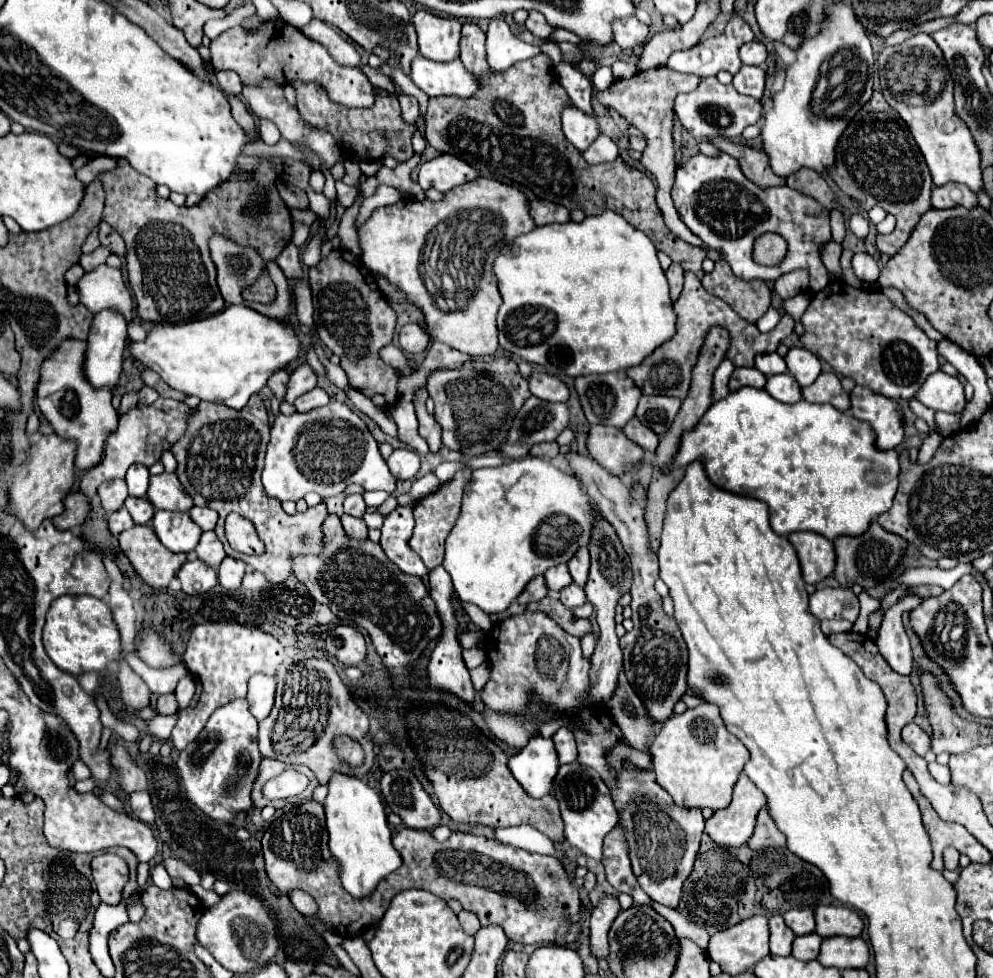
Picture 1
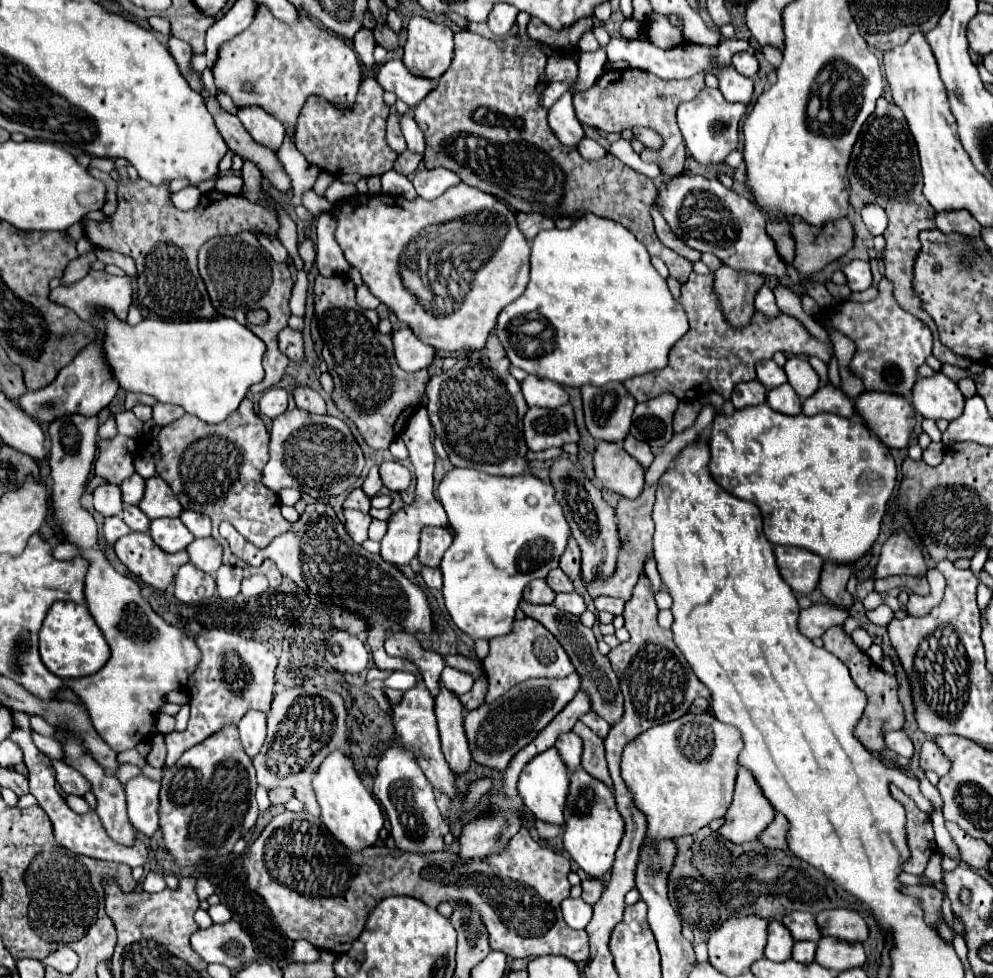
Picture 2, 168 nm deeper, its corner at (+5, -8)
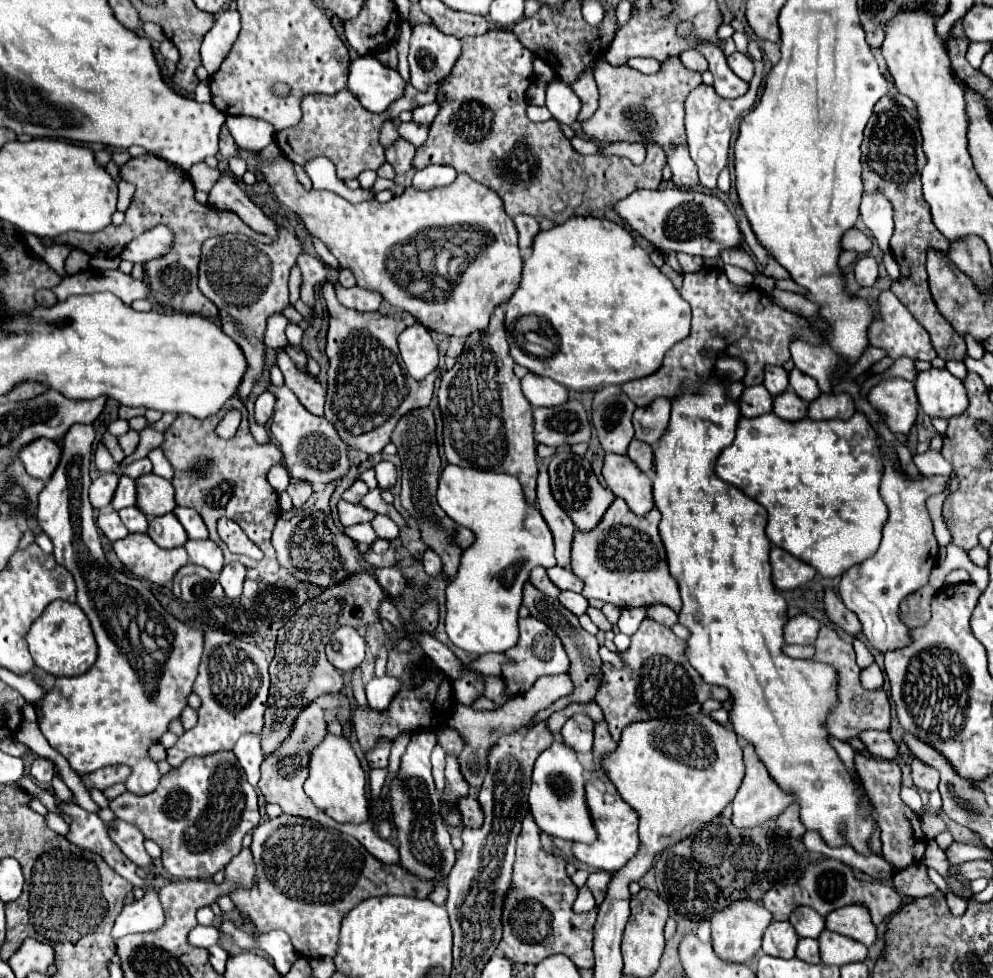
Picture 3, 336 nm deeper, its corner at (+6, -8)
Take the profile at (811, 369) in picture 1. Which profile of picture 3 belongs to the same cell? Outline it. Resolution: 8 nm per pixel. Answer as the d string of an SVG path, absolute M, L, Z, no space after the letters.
M794 369L794 371L790 373L790 387L792 387L792 391L798 393L806 403L814 401L814 399L820 395L818 383L816 383L810 375L802 373L800 369Z

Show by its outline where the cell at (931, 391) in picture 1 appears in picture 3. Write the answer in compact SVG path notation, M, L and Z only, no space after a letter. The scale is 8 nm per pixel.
M928 369L916 377L916 393L920 407L930 417L950 419L962 415L968 407L964 383L948 373L948 369Z

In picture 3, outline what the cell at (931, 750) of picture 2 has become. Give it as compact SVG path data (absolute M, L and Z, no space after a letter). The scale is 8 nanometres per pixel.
M914 759L912 763L912 781L916 789L924 789L924 791L936 791L938 789L938 771L934 767L928 767L924 763L920 763L918 759Z

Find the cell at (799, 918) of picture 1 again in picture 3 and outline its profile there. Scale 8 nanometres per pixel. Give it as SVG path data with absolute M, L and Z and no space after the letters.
M798 907L790 915L790 923L794 925L794 929L800 937L816 939L820 935L820 931L824 929L824 917L818 915L812 907Z

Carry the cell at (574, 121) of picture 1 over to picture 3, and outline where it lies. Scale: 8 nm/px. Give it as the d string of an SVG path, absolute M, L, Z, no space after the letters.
M552 81L546 87L546 107L556 121L572 125L580 113L582 103L578 95L570 89L570 85L562 81Z

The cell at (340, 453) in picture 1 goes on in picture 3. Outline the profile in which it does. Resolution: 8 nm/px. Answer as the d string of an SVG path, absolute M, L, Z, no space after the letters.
M268 383L266 391L270 391L276 397L270 431L276 443L280 445L280 451L284 455L284 467L288 469L288 473L294 479L308 483L330 483L342 479L348 473L350 461L346 453L348 449L344 441L338 437L334 425L326 421L326 417L316 417L310 411L306 411L288 387Z

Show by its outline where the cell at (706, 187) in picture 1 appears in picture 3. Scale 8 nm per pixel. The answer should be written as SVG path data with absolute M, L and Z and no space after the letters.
M678 187L668 189L640 189L614 205L614 211L644 239L660 251L678 251L698 255L702 259L718 257L720 251L740 247L742 235L726 205L712 195L684 191Z

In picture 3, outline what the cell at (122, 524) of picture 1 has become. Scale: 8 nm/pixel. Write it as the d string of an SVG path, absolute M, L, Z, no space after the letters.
M104 509L98 513L98 519L96 519L100 531L108 537L110 543L118 541L118 539L124 539L128 535L128 529L124 527L124 523L120 521L118 513L114 509Z

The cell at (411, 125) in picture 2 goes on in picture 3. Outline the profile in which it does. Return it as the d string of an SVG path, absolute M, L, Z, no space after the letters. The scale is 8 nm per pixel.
M434 101L434 103L428 103L428 105L422 105L422 107L418 107L418 109L414 109L414 121L416 123L432 123L432 119L436 117L436 113L438 113L438 109L440 109L440 103L438 101Z

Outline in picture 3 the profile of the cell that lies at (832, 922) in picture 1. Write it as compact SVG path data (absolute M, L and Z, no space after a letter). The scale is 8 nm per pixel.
M858 905L842 907L830 913L826 917L826 929L852 937L860 943L866 943L866 947L870 947L876 941L876 927L870 919L870 913L866 911L866 907L858 907Z

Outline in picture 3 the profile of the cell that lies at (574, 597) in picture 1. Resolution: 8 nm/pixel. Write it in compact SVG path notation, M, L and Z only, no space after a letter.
M562 591L560 593L560 603L570 609L574 615L584 615L588 609L588 601L580 595L580 593L572 593L572 591Z

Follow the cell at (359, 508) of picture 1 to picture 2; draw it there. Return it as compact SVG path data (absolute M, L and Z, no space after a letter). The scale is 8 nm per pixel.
M353 489L345 503L343 503L343 509L357 509L357 511L363 511L363 513L369 513L371 509L371 499L361 491L361 489Z

